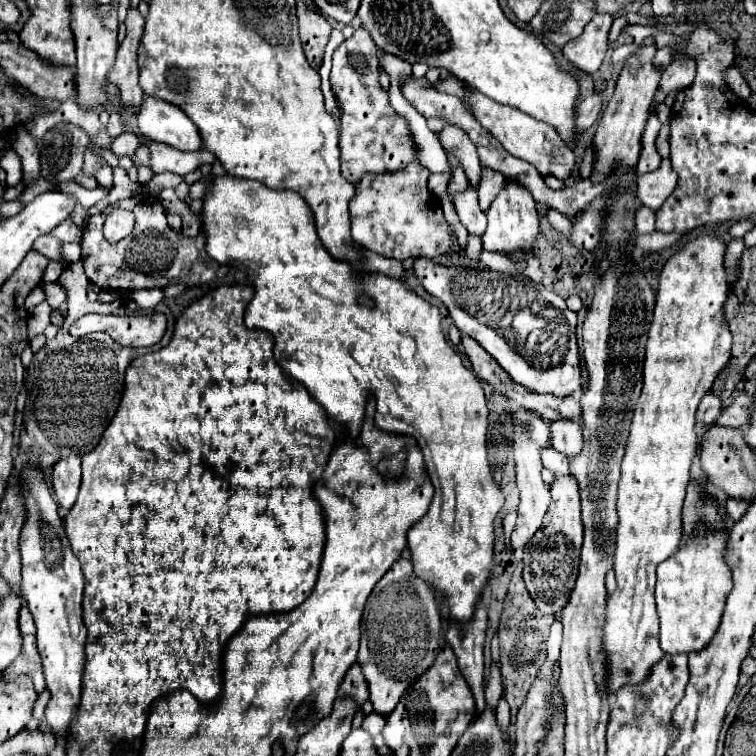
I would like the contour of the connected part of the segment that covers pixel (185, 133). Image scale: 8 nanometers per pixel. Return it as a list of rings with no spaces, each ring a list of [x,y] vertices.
[[[143,98],[137,124],[141,134],[151,142],[161,142],[177,150],[199,150],[203,146],[199,130],[187,114],[161,98]]]

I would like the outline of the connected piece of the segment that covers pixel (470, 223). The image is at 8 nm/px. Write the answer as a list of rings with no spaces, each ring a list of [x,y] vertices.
[[[469,186],[463,194],[457,194],[457,196],[455,196],[455,210],[457,210],[457,216],[459,216],[461,224],[467,228],[469,234],[481,236],[481,234],[485,232],[487,216],[485,216],[485,212],[479,208],[477,192],[473,192],[471,186]]]

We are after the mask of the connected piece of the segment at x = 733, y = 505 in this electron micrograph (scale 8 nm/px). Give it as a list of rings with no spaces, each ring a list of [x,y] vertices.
[[[727,496],[727,500],[725,500],[727,516],[729,516],[733,522],[737,522],[737,520],[743,516],[743,512],[747,510],[747,506],[749,506],[749,502],[743,500],[743,498],[731,498],[731,496]]]

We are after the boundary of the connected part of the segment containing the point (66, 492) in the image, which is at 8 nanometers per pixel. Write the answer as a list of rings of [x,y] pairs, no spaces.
[[[67,456],[59,460],[53,466],[53,490],[55,490],[55,500],[63,508],[71,508],[73,502],[77,500],[79,494],[79,484],[81,484],[81,458],[79,456]]]

